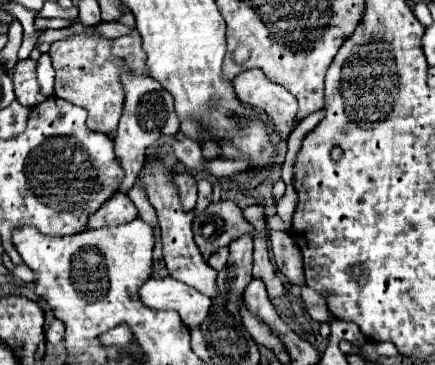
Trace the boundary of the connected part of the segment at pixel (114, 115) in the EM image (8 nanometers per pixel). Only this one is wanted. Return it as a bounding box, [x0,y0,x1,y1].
[49,29,146,133]

